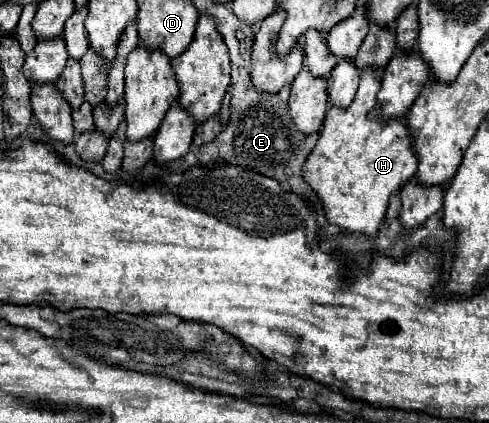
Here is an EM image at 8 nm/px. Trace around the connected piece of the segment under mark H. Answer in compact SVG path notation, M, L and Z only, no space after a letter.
M362 72L360 88L354 102L340 112L330 108L322 124L320 140L310 152L302 176L322 198L326 218L350 232L362 232L370 238L378 234L384 220L388 198L394 190L412 180L418 170L418 158L412 148L412 134L406 120L392 124L376 124L368 116L376 108L376 92L380 90L378 72Z

